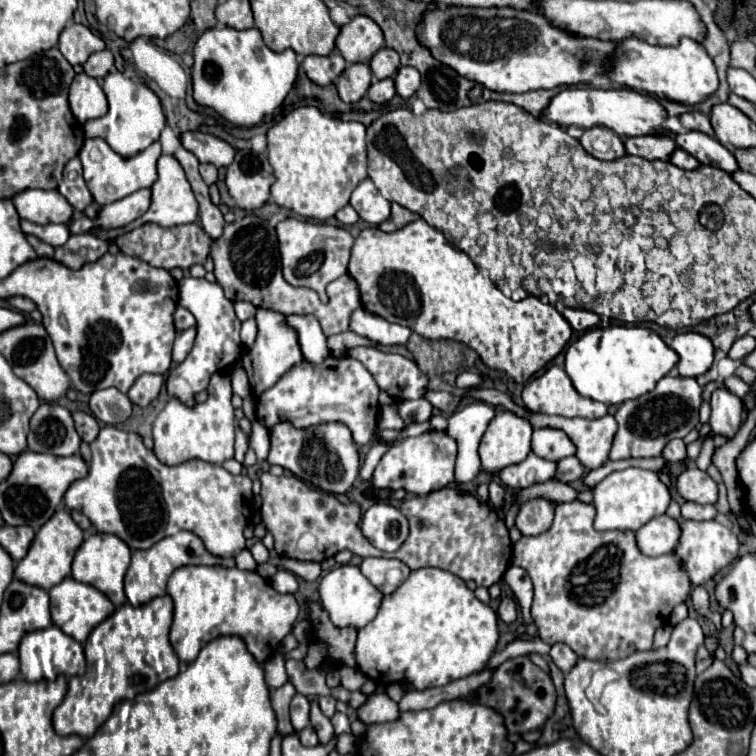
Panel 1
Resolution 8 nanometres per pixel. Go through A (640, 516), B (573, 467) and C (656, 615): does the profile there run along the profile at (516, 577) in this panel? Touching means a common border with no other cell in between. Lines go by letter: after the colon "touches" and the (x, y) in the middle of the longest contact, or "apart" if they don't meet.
A: apart
B: apart
C: touches (532, 584)

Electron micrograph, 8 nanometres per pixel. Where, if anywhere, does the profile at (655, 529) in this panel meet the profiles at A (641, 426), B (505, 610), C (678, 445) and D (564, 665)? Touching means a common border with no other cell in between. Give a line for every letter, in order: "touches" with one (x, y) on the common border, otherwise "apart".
A: apart
B: apart
C: apart
D: apart

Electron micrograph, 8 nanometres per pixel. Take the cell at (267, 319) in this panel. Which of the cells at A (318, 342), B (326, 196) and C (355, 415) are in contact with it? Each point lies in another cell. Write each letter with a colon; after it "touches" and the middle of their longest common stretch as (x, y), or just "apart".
A: touches (295, 334)
B: apart
C: touches (280, 377)

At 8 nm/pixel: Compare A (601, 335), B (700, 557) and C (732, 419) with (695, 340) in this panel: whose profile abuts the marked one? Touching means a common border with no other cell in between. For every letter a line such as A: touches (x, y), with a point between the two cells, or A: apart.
A: touches (674, 351)
B: apart
C: apart

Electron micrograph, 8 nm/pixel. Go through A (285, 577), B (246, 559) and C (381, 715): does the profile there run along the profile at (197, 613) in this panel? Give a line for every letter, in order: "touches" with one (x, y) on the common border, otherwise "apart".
A: touches (279, 591)
B: touches (245, 569)
C: apart

